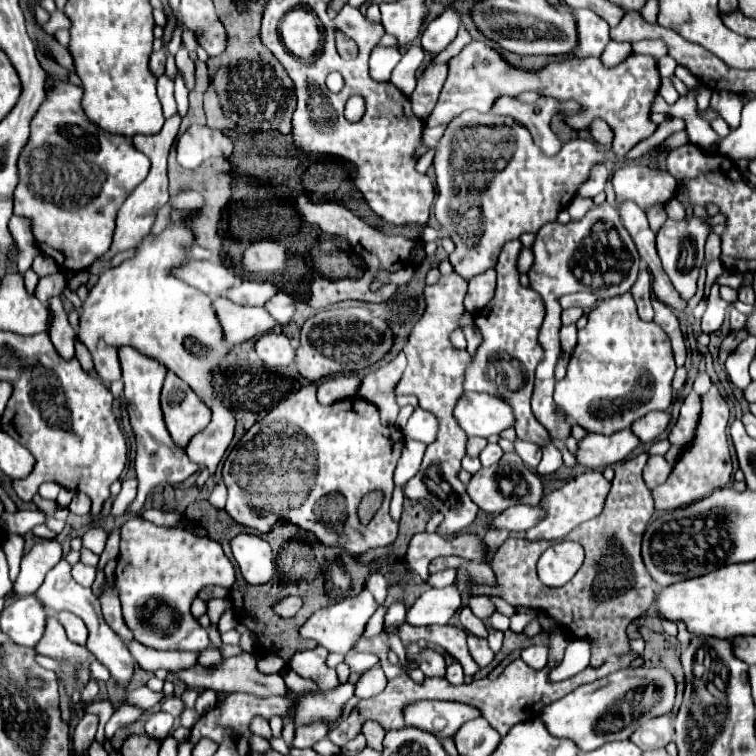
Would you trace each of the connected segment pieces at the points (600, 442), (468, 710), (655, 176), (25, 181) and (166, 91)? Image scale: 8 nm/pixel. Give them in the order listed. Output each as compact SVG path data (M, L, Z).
M631 429L617 431L613 435L587 433L577 445L575 459L587 469L603 469L623 461L637 445L639 439L631 433Z
M417 701L403 711L407 727L421 727L433 735L451 737L465 721L479 717L475 707L455 701Z
M627 165L613 173L611 177L617 201L631 199L641 209L651 207L653 203L665 203L675 195L677 181L661 167L651 165Z
M59 81L53 91L47 91L41 107L37 109L37 115L31 119L31 137L19 155L19 183L13 191L13 213L31 221L41 253L55 259L55 263L67 273L77 273L89 267L93 261L105 255L105 251L109 251L119 207L149 173L149 159L139 153L125 137L105 133L87 119L79 105L81 95L81 87L65 81Z
M165 73L157 81L157 95L161 99L165 117L171 117L173 111L177 111L177 105L175 105L175 99L173 99L173 79Z

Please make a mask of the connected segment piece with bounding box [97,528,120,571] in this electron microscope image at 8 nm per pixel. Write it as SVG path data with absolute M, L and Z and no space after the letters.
M114 529L110 533L105 549L100 555L100 561L97 565L97 571L104 569L107 562L111 559L115 559L119 554L120 544L120 529Z

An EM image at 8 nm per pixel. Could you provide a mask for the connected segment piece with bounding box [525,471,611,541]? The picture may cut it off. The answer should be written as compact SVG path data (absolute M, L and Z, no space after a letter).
M591 471L591 473L583 473L575 479L571 479L563 487L545 495L539 503L539 507L545 511L545 517L525 533L525 539L529 539L529 541L541 541L541 539L559 541L559 539L563 539L579 523L601 513L603 501L609 493L609 487L611 487L611 483L607 483L607 479L601 475L601 471Z

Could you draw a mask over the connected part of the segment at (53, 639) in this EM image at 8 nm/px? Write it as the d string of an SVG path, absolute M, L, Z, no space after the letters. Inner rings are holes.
M49 615L49 623L45 627L45 635L41 637L41 641L35 645L35 651L39 655L47 655L51 659L61 659L61 661L69 661L75 665L75 679L85 687L89 683L89 665L93 663L93 655L89 655L89 651L81 645L75 645L73 641L67 639L65 629L61 627L59 619L55 615Z

